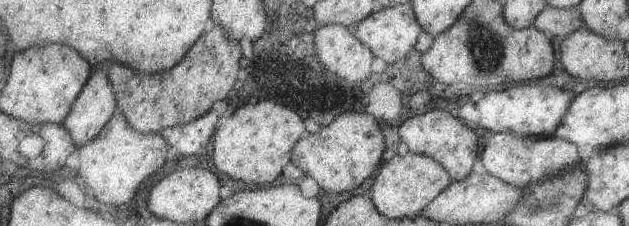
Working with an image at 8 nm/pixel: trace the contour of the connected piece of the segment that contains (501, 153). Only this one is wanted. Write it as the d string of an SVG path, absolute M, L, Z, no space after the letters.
M496 132L487 140L479 157L484 169L500 181L517 188L556 175L561 169L580 160L577 145L554 136L534 138Z

